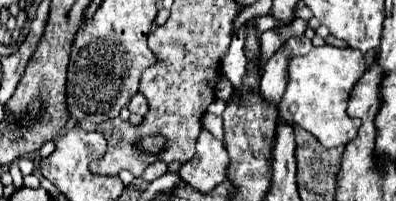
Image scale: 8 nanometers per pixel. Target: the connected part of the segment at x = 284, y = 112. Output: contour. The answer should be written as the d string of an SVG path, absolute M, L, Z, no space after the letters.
M313 47L307 55L293 57L289 63L289 83L279 105L279 115L287 123L297 123L311 131L323 147L347 145L355 139L359 129L359 119L347 115L347 103L351 89L365 75L365 71L375 63L377 53L361 53L351 47Z

